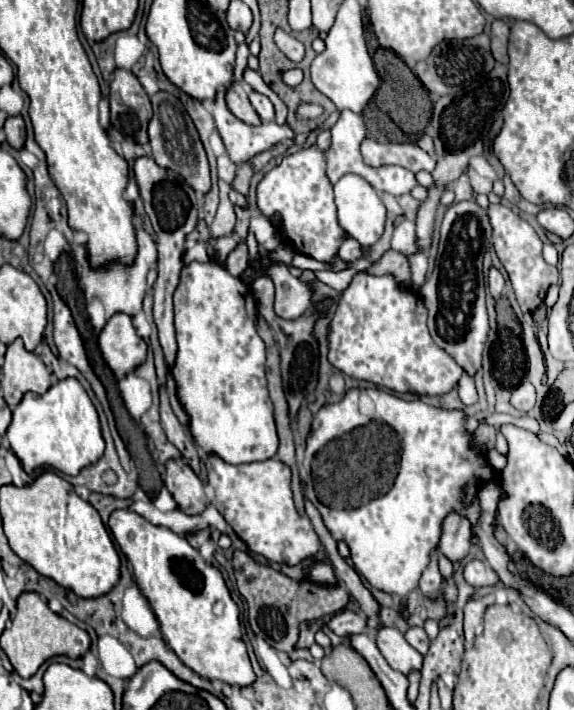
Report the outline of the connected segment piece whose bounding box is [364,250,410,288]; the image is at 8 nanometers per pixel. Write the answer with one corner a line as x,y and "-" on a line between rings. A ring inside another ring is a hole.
388,250
380,262
372,264
368,270
364,270
366,274
374,274
374,276
384,276
384,274
392,274
396,284
400,288
408,286
410,284
410,266
406,262
406,258
400,254
400,252
394,252
394,250

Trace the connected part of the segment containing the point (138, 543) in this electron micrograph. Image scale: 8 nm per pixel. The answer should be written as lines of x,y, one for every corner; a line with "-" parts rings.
114,510
108,526
132,566
142,596
160,622
166,646
202,678
222,680
230,686
250,686
256,676
248,660
246,644
242,642
240,612
220,570
204,562
200,552
184,536
154,526
132,510

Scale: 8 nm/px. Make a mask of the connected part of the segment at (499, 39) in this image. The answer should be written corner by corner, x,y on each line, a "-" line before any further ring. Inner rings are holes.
494,20
492,22
492,56
500,64
508,64
508,54
506,54
506,44
508,44
508,24
504,20

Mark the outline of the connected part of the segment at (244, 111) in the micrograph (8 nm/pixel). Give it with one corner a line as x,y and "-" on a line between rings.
232,84
232,86
228,88
226,104
228,104
230,112
232,112
238,120
242,120
242,122
246,122
246,124
250,124
250,126
260,126
260,124
262,124
262,120
258,120
258,114
254,112
254,108
250,108
248,94
244,92
244,88
242,88
240,84

